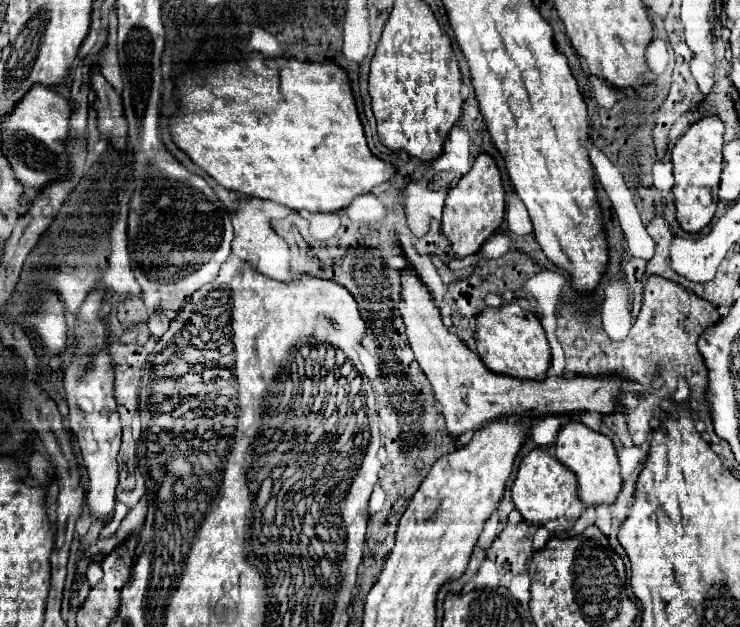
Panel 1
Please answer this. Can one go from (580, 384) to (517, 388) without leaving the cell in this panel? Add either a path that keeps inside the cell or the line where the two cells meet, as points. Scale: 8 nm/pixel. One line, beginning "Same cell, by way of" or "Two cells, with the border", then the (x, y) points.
Same cell, by way of (566, 394)

